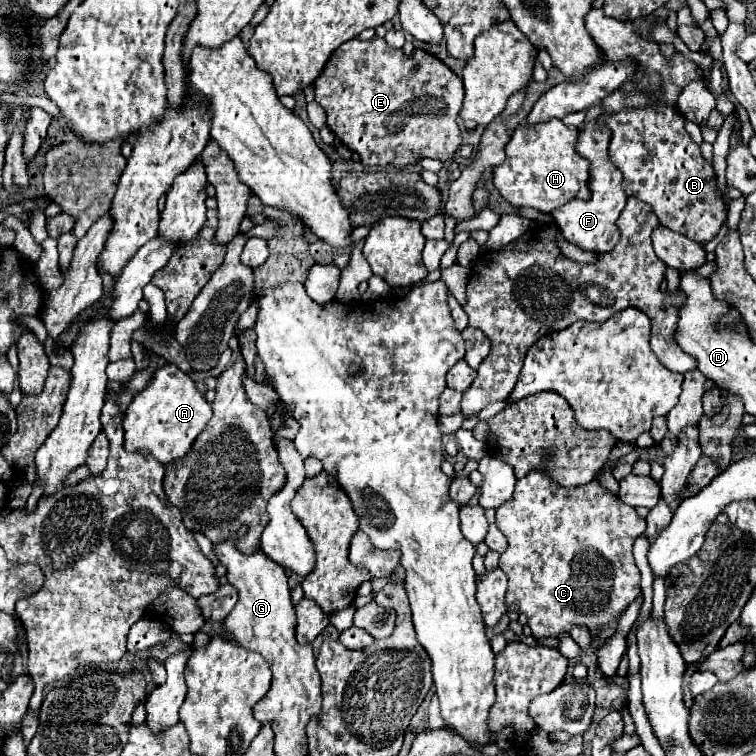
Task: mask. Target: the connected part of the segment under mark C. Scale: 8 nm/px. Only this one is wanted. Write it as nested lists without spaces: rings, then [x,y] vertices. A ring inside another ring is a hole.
[[[532,470],[516,482],[514,498],[496,510],[496,526],[508,540],[508,550],[500,556],[500,570],[508,576],[508,592],[504,604],[510,612],[524,614],[536,638],[570,632],[574,624],[586,628],[604,628],[640,592],[640,570],[634,564],[634,540],[646,530],[646,520],[626,506],[616,494],[608,492],[598,480],[564,488],[544,470]]]

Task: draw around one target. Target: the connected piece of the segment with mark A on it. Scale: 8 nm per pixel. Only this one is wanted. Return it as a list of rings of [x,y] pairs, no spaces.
[[[174,364],[158,368],[150,380],[150,386],[130,402],[124,414],[124,448],[128,452],[140,452],[142,456],[154,456],[160,464],[170,464],[188,454],[194,438],[206,428],[212,418],[212,408],[194,386],[194,382]]]

